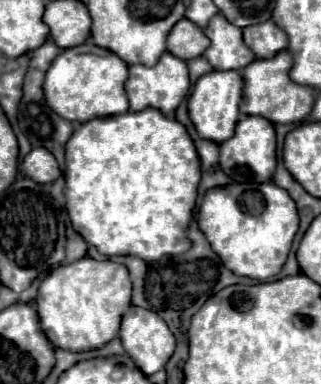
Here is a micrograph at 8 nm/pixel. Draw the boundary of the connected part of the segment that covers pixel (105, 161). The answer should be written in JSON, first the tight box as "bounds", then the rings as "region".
{"bounds":[64,108,200,262],"region":[[[156,108],[94,118],[74,130],[65,145],[65,159],[64,194],[68,216],[74,230],[88,244],[96,246],[98,252],[106,256],[130,254],[146,262],[156,262],[162,256],[182,254],[190,248],[186,228],[196,204],[200,162],[184,124],[164,116]]]}

